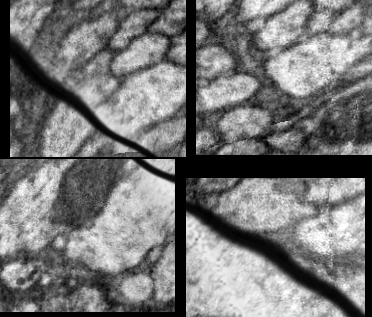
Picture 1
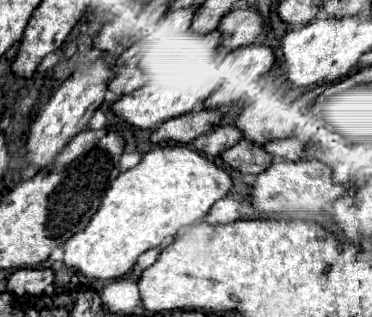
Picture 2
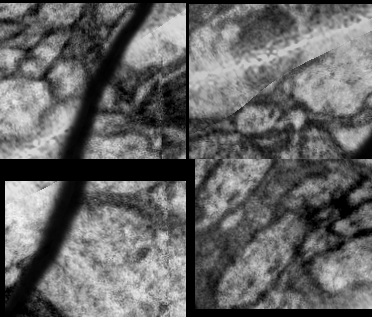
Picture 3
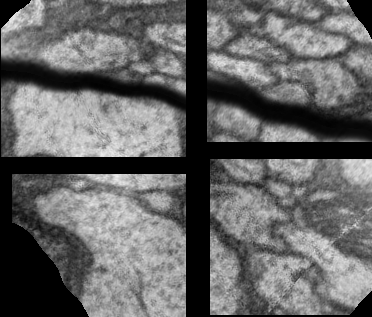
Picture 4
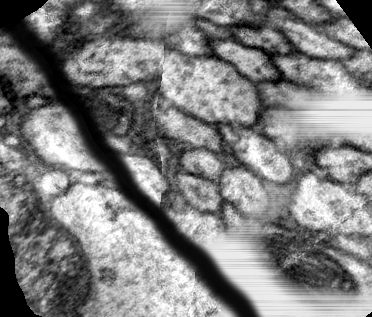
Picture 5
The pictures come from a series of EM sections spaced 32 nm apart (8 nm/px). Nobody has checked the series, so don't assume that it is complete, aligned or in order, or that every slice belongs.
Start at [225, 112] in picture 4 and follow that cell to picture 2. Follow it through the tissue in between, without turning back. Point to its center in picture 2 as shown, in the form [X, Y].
[223, 138]

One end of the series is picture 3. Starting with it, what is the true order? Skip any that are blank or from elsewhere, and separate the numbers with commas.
3, 2, 1, 5, 4

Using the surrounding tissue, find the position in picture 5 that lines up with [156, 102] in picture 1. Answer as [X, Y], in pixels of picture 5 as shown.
[213, 101]

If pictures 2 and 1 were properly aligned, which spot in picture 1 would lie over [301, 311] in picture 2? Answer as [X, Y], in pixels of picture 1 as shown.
[293, 294]

